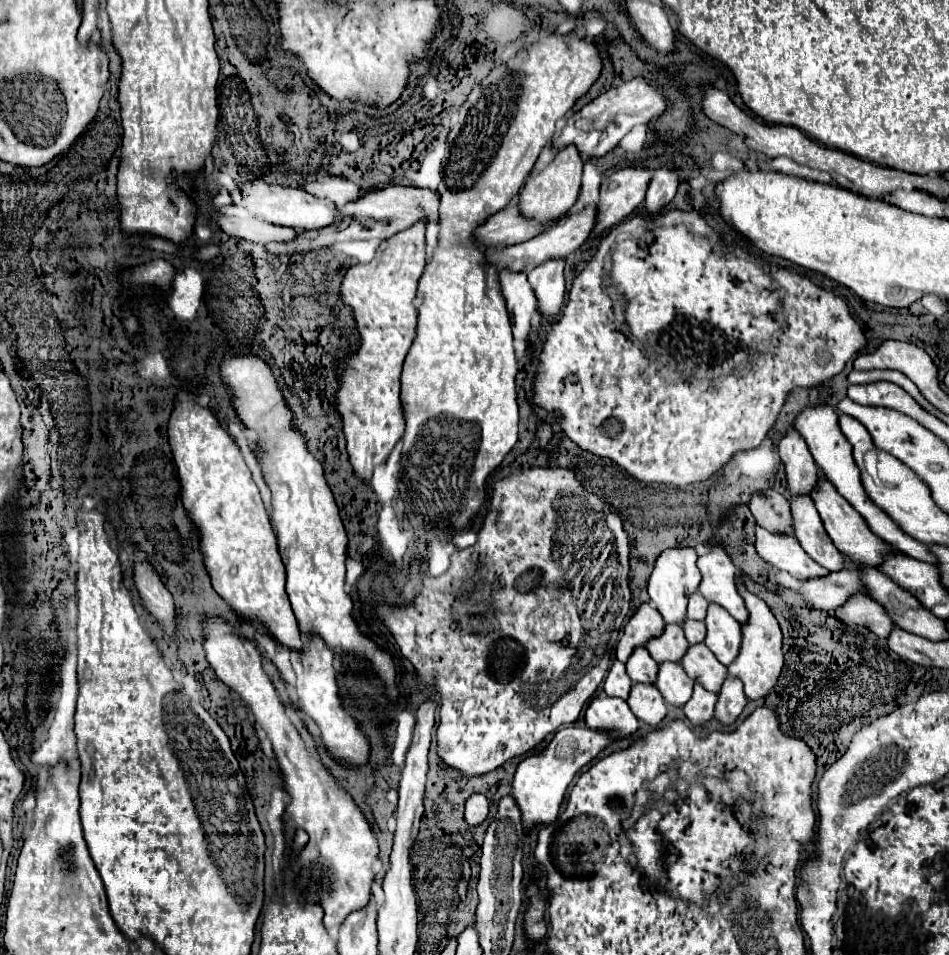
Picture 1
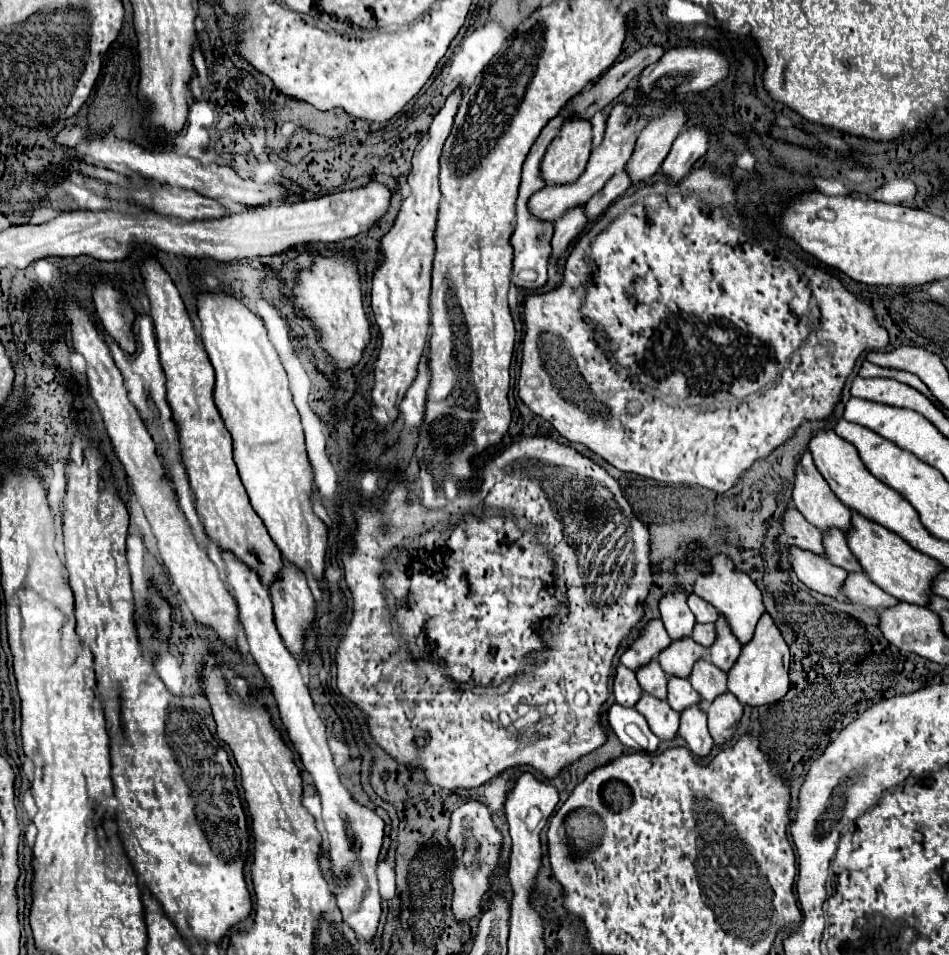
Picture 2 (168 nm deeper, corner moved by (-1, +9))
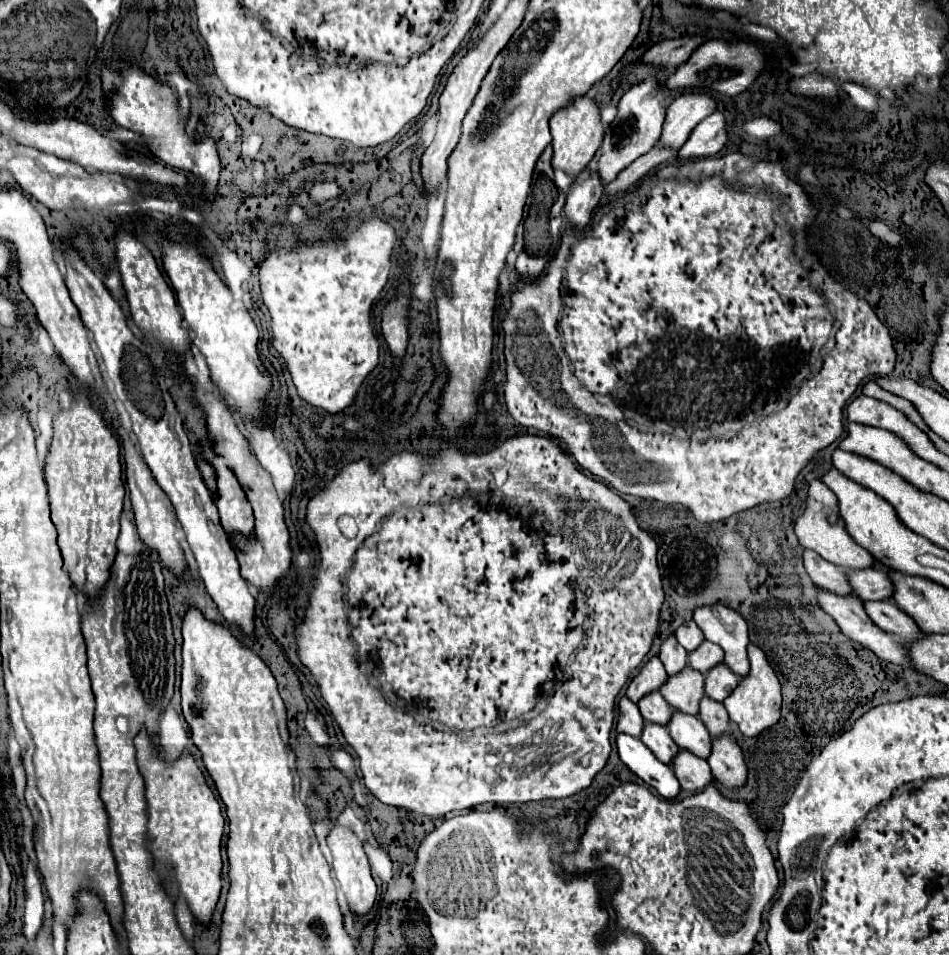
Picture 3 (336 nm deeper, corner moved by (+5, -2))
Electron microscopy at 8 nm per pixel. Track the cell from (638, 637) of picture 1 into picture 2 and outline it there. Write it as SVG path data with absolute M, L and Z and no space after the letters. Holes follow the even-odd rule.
M651 620L647 624L647 628L643 630L643 634L637 638L637 642L633 642L629 650L625 650L625 654L621 656L621 664L631 668L633 672L637 672L637 668L647 666L669 644L671 644L671 638L669 638L667 630L663 628L661 620Z

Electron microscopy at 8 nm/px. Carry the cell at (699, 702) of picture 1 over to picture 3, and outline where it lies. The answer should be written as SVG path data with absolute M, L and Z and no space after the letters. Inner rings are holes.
M679 749L679 753L673 757L673 771L679 779L681 789L685 791L699 791L707 787L713 779L707 761L697 759L697 755L687 749Z

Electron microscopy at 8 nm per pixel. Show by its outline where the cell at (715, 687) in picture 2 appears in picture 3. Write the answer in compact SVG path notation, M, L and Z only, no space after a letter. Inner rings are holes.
M703 695L701 703L699 703L699 719L705 723L705 727L709 729L711 735L729 733L729 715L727 715L723 703L713 701L707 695Z

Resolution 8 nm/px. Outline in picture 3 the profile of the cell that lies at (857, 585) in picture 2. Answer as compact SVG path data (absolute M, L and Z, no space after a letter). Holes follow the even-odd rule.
M881 599L881 601L865 601L863 603L867 615L873 619L877 627L881 627L887 633L897 633L903 639L915 639L917 635L923 635L919 627L915 627L915 621L905 615L893 601Z

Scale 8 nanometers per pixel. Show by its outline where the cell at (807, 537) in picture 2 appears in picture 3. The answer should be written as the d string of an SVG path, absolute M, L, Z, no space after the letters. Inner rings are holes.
M805 549L803 551L803 563L805 569L809 573L809 577L813 579L813 583L821 589L829 589L835 593L853 593L853 589L849 587L847 579L845 579L845 571L825 559L821 559L815 551Z

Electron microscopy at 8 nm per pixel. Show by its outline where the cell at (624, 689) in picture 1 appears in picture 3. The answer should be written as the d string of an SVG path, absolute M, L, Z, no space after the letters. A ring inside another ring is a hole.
M621 697L617 705L619 717L617 717L617 731L619 733L629 733L633 737L639 737L643 731L643 717L639 713L637 703L629 701L629 697Z

